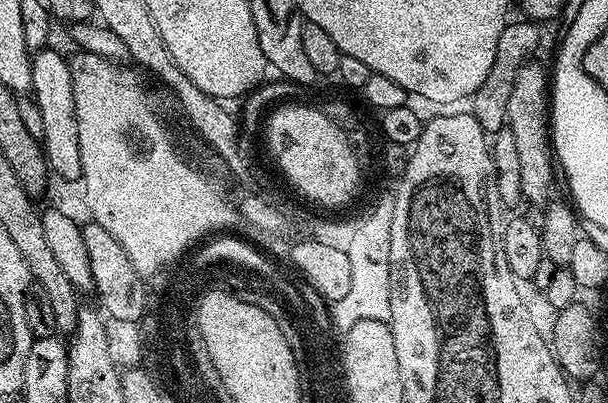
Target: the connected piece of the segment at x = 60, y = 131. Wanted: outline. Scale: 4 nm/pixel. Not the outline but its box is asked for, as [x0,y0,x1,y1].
[31,47,82,182]

